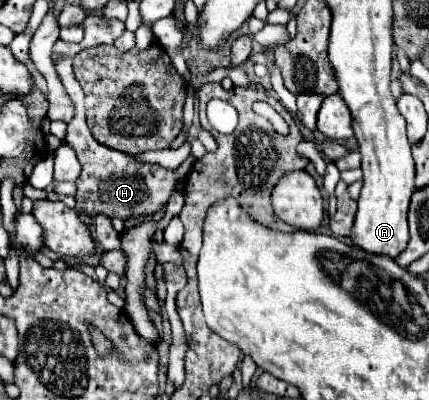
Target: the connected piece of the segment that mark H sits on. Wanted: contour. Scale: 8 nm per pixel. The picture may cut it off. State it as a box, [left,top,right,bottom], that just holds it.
[52,41,194,221]

